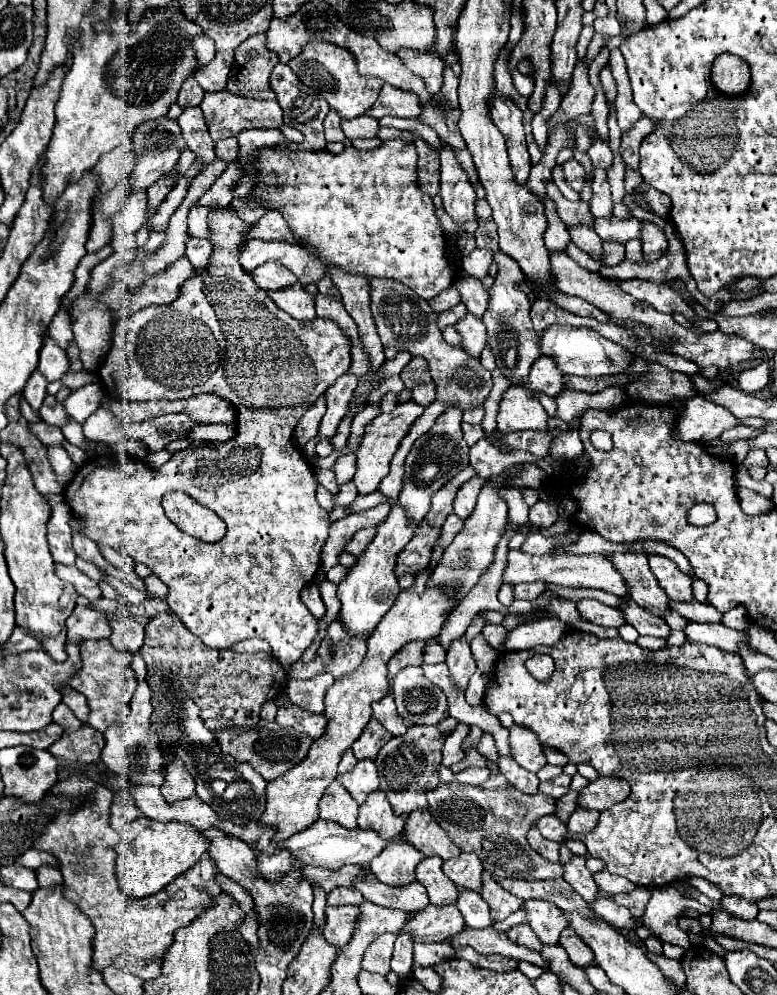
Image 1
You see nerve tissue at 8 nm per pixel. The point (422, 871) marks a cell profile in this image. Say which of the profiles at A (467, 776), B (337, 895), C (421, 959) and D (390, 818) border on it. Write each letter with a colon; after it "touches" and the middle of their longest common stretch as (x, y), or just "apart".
A: apart
B: apart
C: apart
D: apart

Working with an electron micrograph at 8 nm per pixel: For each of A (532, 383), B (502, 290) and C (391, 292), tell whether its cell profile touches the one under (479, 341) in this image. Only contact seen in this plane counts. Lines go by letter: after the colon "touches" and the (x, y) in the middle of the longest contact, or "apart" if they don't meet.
A: apart
B: touches (485, 331)
C: touches (466, 354)

